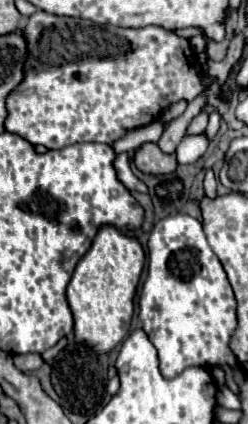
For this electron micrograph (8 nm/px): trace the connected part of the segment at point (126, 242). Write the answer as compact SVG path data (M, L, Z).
M105 226L99 230L89 252L79 260L67 286L67 302L75 320L75 342L89 346L95 354L109 354L127 334L135 312L133 298L143 272L145 252L135 238Z

